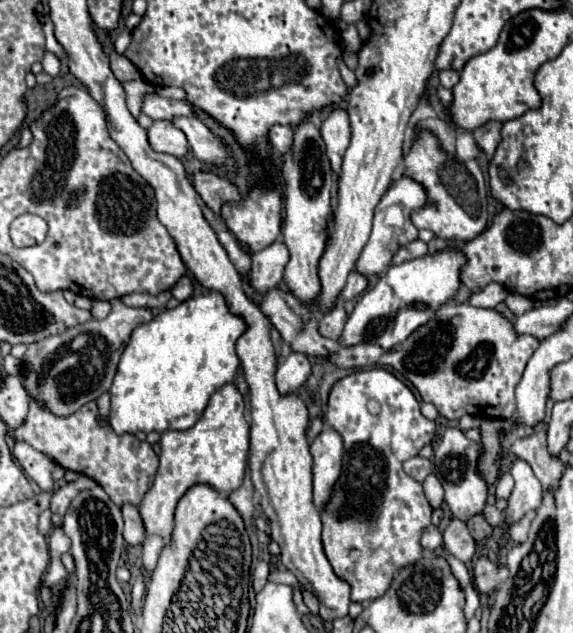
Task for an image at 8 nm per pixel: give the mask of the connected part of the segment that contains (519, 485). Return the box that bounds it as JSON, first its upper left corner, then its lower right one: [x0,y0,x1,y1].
[506,460,544,522]

